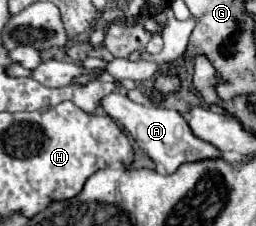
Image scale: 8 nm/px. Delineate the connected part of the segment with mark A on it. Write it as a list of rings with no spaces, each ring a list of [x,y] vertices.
[[[111,92],[111,94],[103,96],[101,108],[107,112],[107,116],[121,122],[125,126],[125,130],[133,136],[133,140],[139,144],[139,148],[145,150],[149,154],[149,158],[153,162],[161,164],[169,174],[175,172],[185,162],[197,162],[203,158],[219,158],[221,156],[217,152],[217,148],[213,148],[211,144],[205,144],[203,140],[197,140],[197,136],[193,136],[193,132],[189,132],[189,124],[177,110],[143,106],[143,104],[131,102],[127,96],[123,96],[119,92],[117,94]]]

